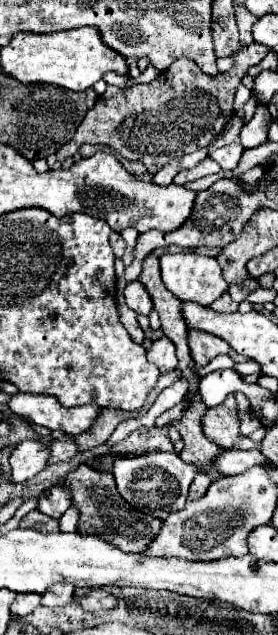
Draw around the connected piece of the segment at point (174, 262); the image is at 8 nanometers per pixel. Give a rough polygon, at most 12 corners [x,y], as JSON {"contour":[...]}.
{"contour":[[195,252],[161,256],[179,300],[211,306],[229,290],[221,266]]}

